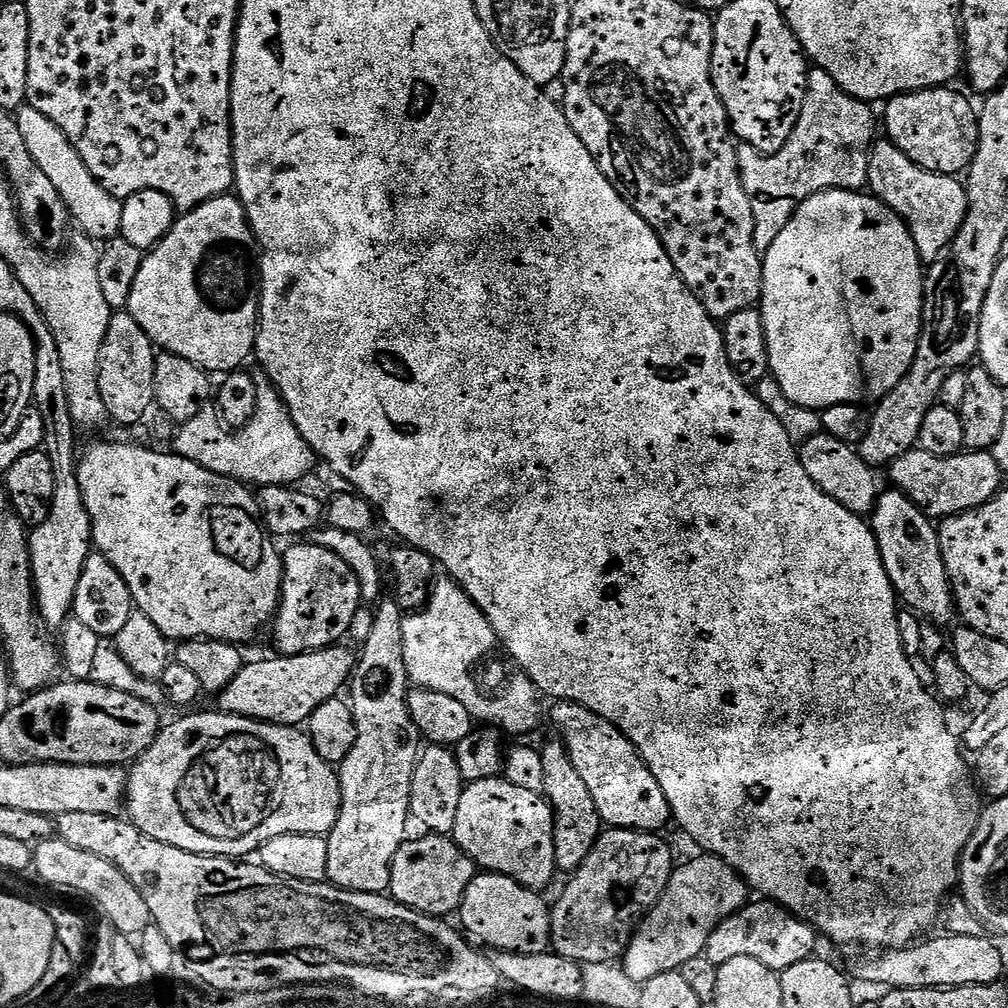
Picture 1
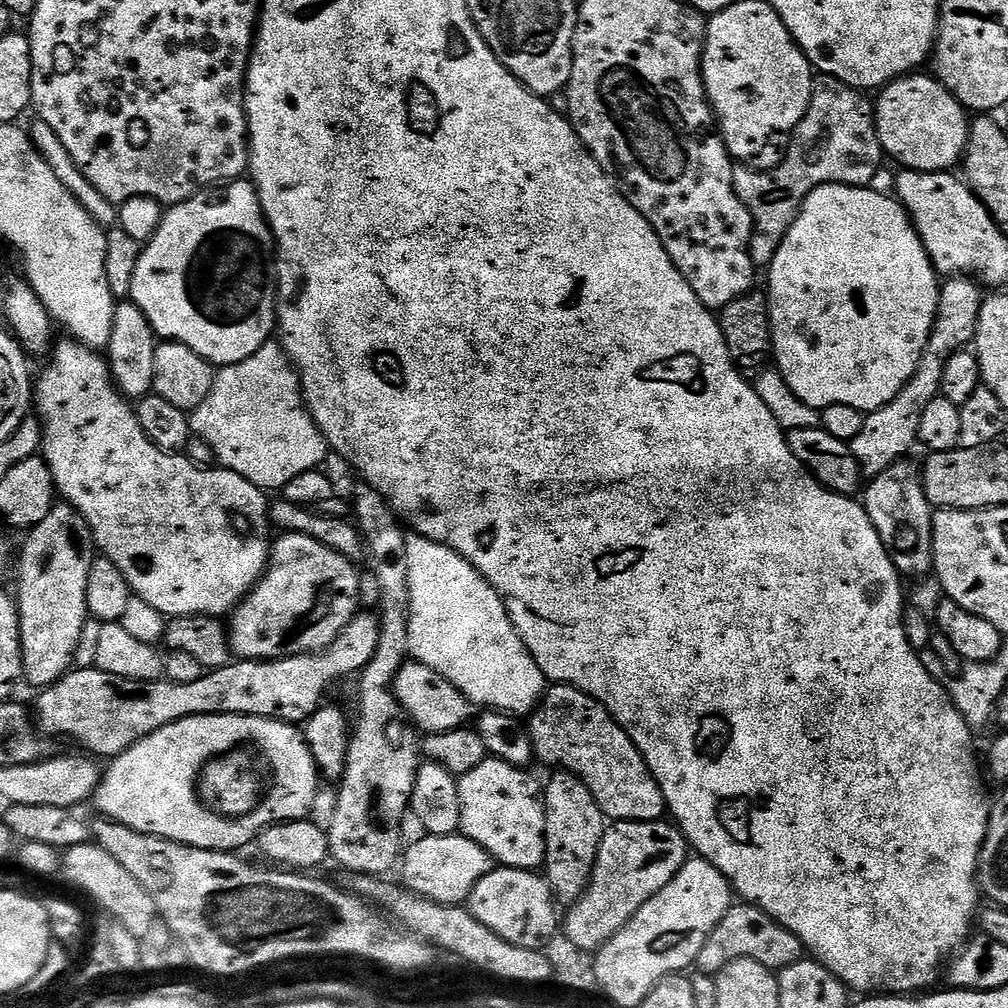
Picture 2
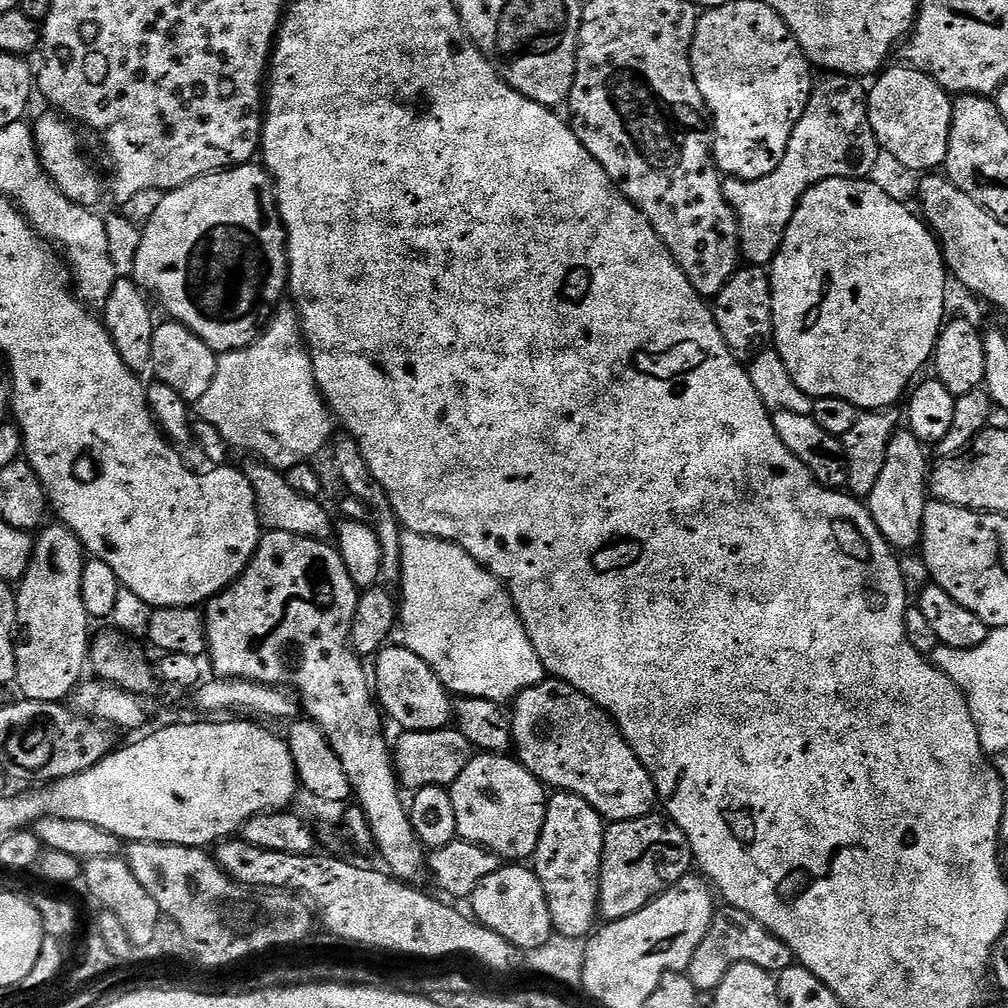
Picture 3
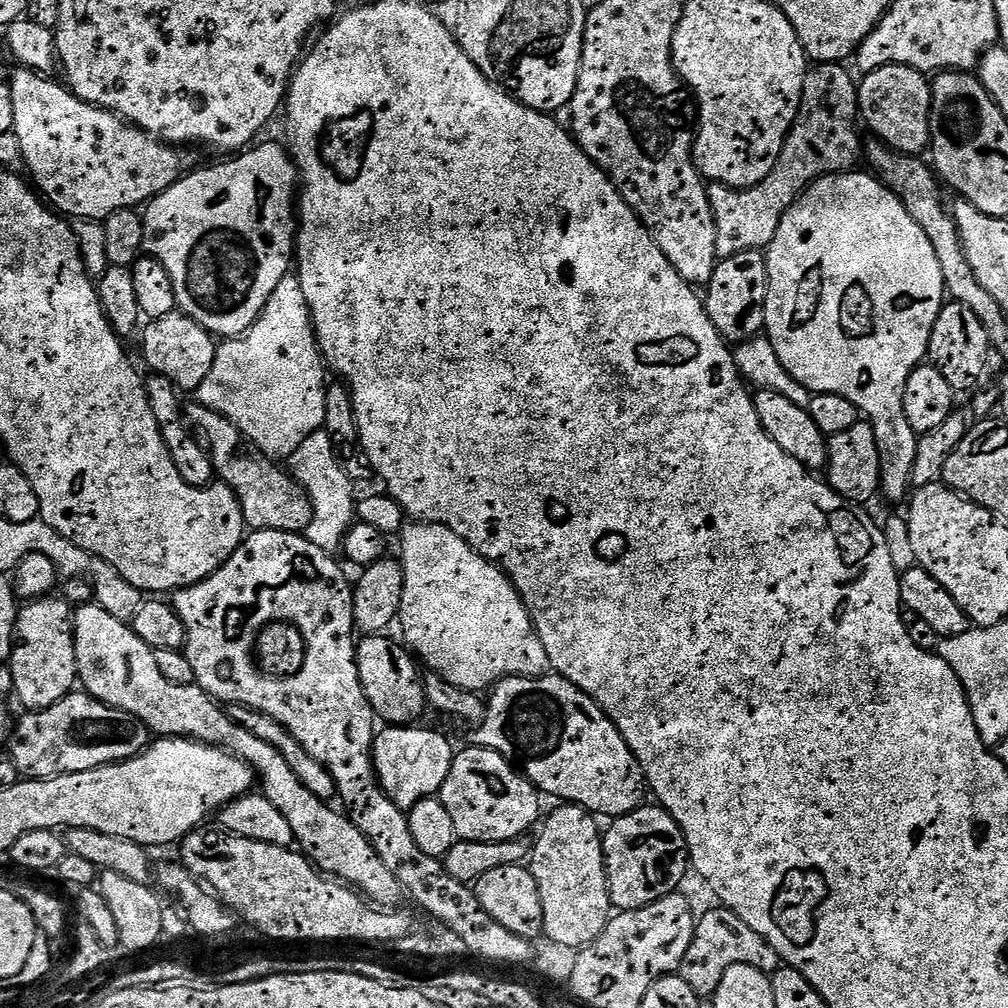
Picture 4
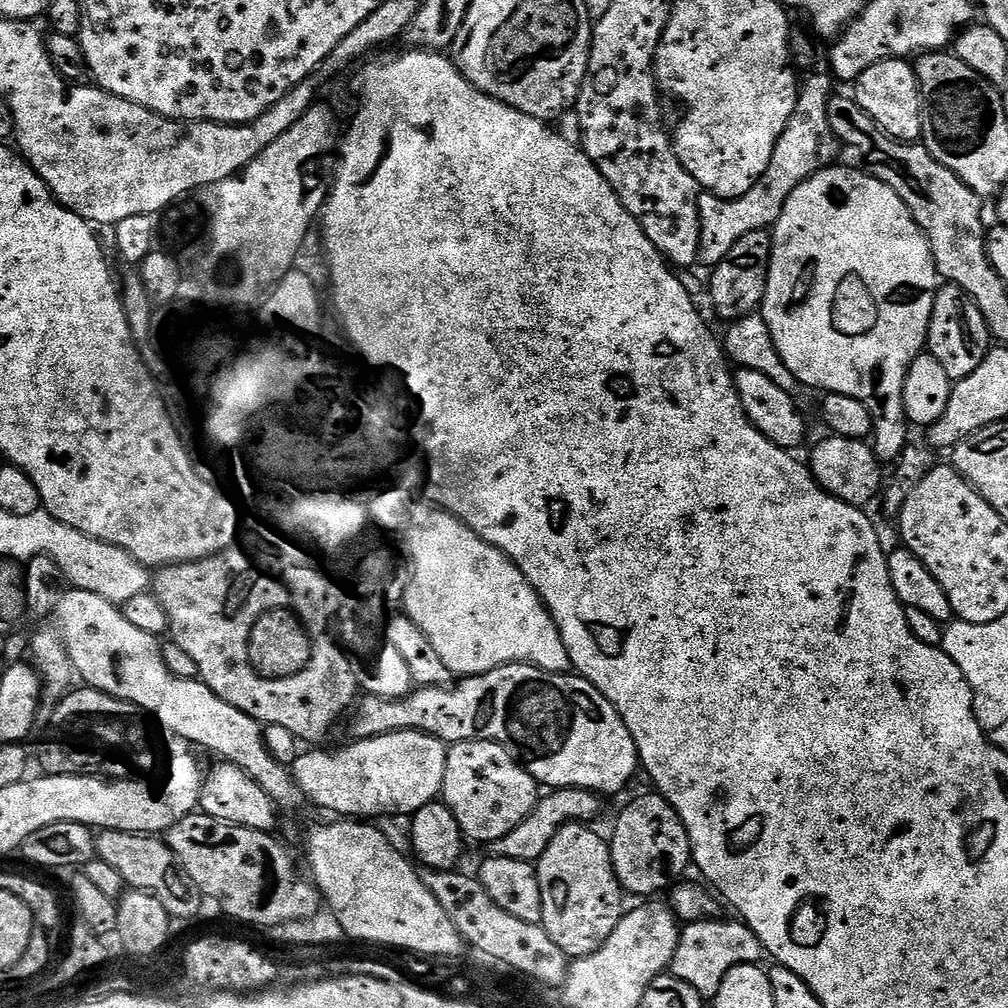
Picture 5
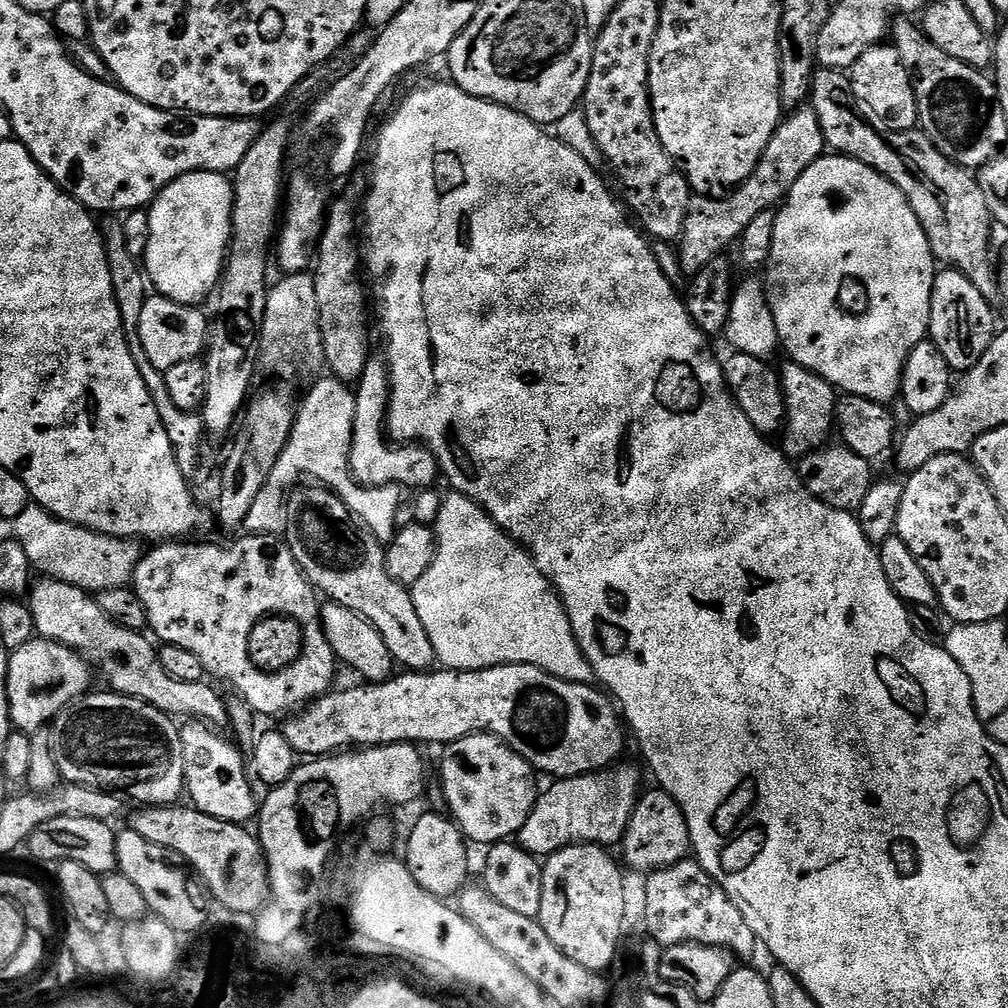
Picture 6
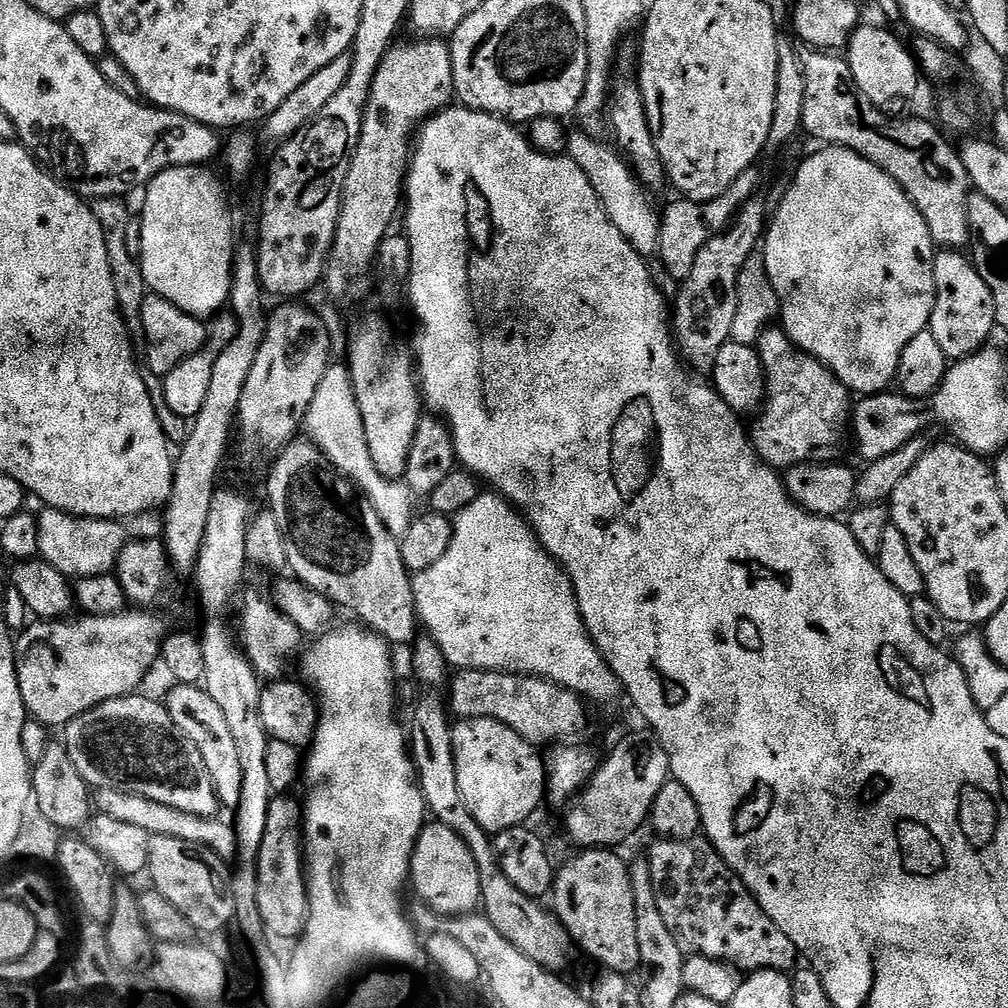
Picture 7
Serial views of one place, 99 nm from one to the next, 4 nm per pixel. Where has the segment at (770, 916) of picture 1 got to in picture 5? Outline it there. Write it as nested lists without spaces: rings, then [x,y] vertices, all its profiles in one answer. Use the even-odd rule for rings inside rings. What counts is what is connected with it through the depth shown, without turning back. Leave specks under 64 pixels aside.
[[[709,918],[685,923],[680,929],[678,946],[670,965],[671,976],[686,982],[686,986],[694,986],[694,990],[698,990],[698,994],[705,998],[715,998],[730,970],[739,964],[759,965],[760,959],[765,959],[766,956],[760,939],[748,929],[747,924],[736,918],[720,919]]]

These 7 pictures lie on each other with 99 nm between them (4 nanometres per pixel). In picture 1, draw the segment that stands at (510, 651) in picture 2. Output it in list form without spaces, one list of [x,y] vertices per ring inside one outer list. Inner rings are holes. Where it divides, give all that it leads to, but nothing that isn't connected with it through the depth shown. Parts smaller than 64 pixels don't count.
[[[444,579],[448,580],[435,581],[422,610],[413,611],[404,617],[402,634],[409,681],[417,688],[430,688],[442,694],[450,694],[450,698],[458,698],[458,702],[466,706],[473,721],[481,725],[491,726],[506,734],[513,732],[516,738],[527,737],[524,735],[539,726],[540,715],[546,712],[546,708],[536,701],[536,684],[527,674],[519,674],[513,675],[497,691],[501,691],[497,696],[483,696],[480,693],[481,681],[477,672],[482,662],[493,655],[492,647],[497,647],[498,637],[483,609],[464,588],[455,579]]]

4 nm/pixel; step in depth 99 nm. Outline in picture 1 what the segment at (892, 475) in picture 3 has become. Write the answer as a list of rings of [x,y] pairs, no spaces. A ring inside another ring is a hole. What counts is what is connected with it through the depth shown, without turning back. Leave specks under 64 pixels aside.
[[[881,491],[876,506],[870,513],[870,527],[882,554],[886,574],[897,597],[904,600],[911,611],[925,621],[935,621],[947,626],[954,620],[954,597],[952,582],[948,578],[946,562],[940,549],[940,534],[937,525],[919,508],[905,492]]]

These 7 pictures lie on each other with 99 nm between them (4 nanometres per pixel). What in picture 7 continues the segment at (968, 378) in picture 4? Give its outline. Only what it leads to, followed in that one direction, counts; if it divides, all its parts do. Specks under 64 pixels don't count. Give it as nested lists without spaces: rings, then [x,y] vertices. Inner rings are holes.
[[[952,250],[937,251],[934,290],[934,306],[927,331],[932,332],[938,346],[942,346],[942,354],[946,354],[949,361],[955,362],[979,352],[989,343],[988,335],[997,331],[998,325],[990,286],[982,282],[982,274],[978,274],[971,259]]]

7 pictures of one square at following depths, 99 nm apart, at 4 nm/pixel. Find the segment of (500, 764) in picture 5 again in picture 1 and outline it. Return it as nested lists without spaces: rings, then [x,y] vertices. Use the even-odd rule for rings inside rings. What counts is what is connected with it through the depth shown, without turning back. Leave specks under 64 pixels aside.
[[[507,778],[473,780],[458,802],[458,818],[450,836],[477,869],[509,876],[533,890],[544,890],[558,876],[554,858],[555,825],[552,805],[541,793],[522,790],[522,786],[514,786]]]

